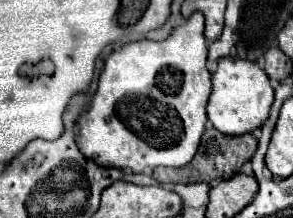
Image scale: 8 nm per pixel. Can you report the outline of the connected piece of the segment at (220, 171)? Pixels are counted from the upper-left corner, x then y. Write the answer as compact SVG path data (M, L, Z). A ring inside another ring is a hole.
M207 129L197 155L193 157L193 161L181 169L173 169L173 167L157 167L153 171L153 179L159 183L213 183L217 179L229 179L235 173L241 171L243 163L247 163L253 153L257 149L257 139L253 135L241 135L241 137L229 137L219 133L217 129Z

